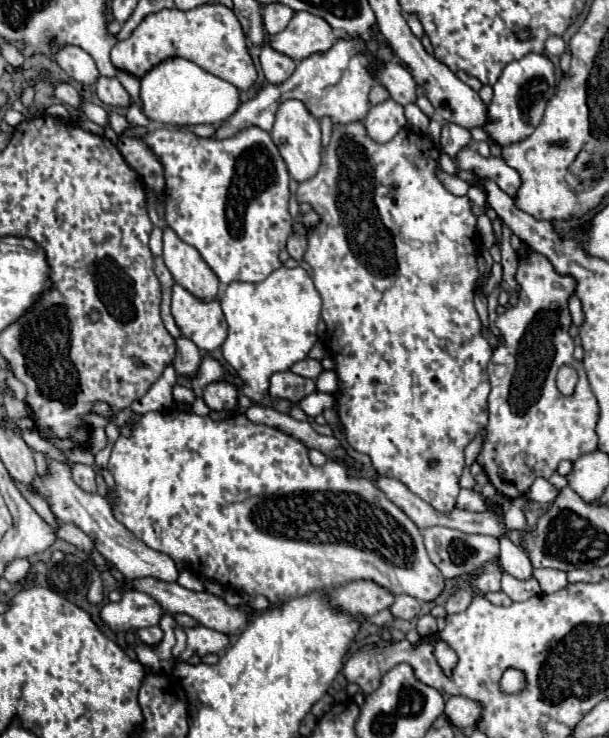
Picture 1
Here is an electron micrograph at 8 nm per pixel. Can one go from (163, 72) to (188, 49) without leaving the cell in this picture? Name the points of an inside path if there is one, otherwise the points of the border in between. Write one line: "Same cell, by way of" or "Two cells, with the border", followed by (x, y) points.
Two cells, with the border (144, 76), (158, 63), (172, 57), (182, 57), (182, 59), (196, 63), (199, 67)

